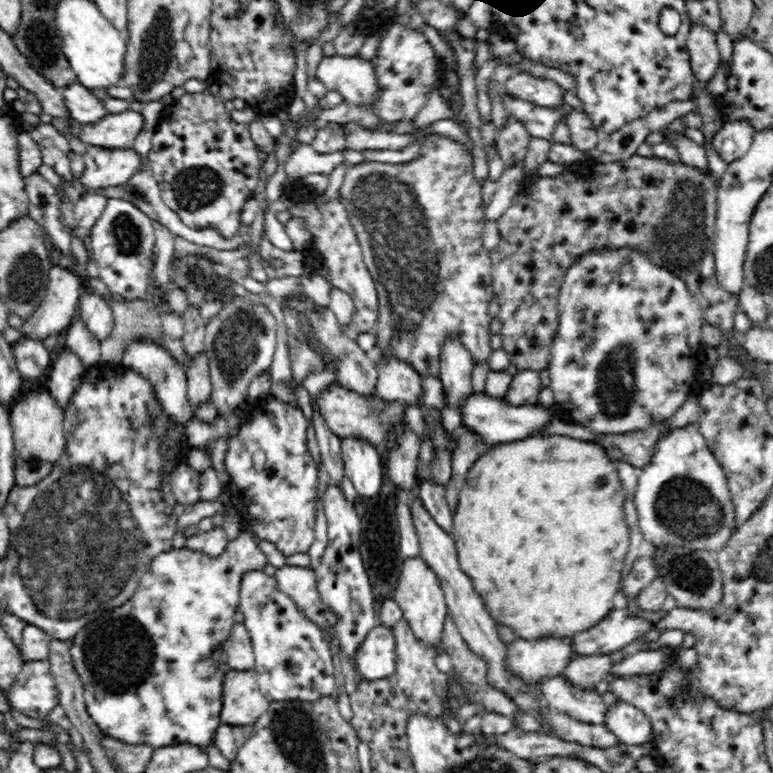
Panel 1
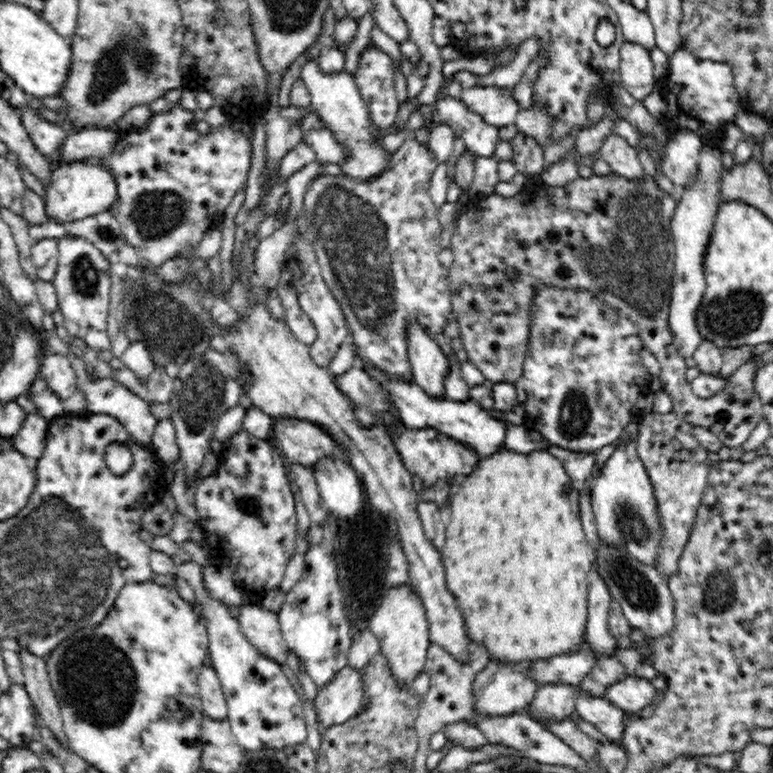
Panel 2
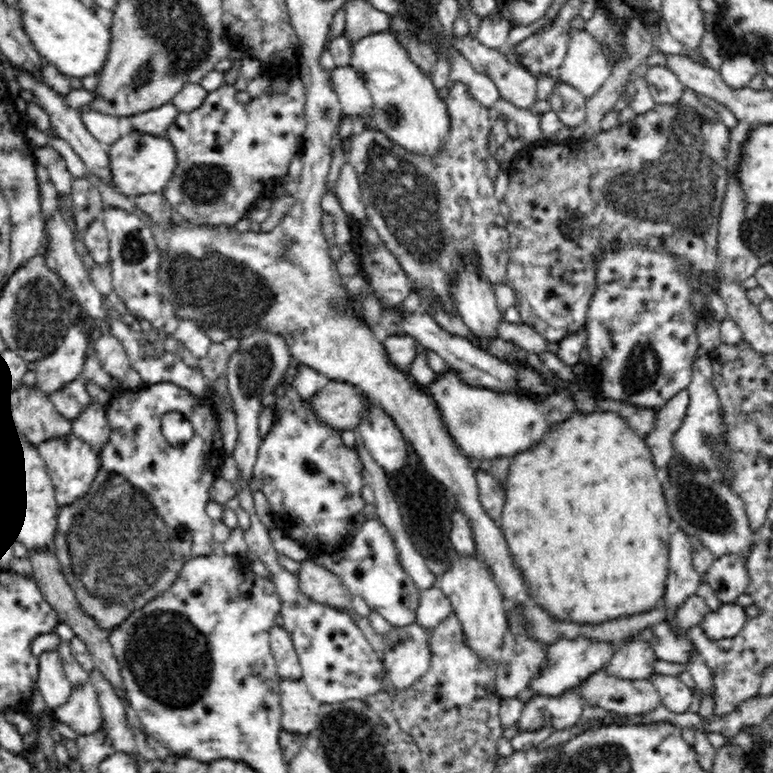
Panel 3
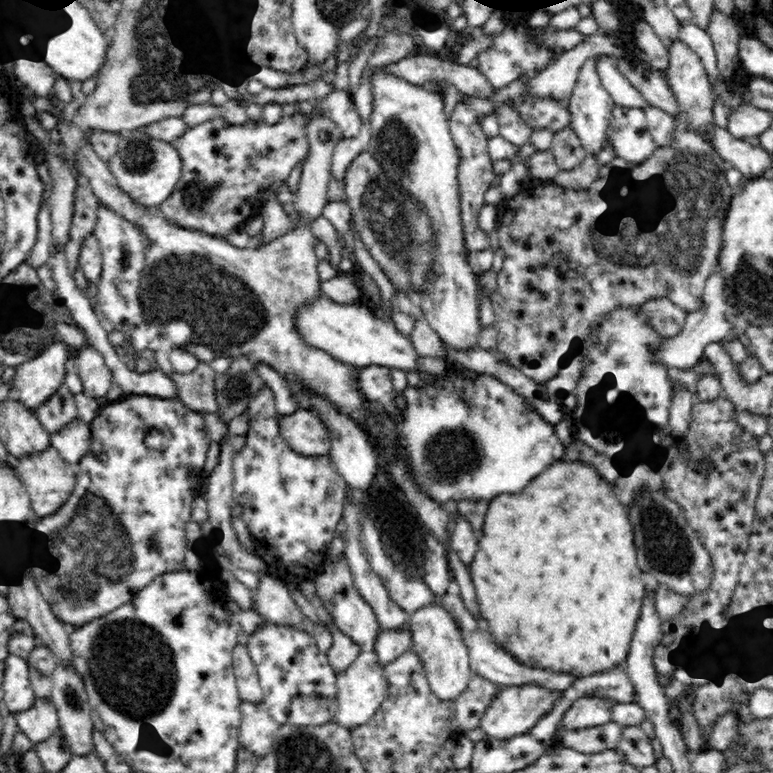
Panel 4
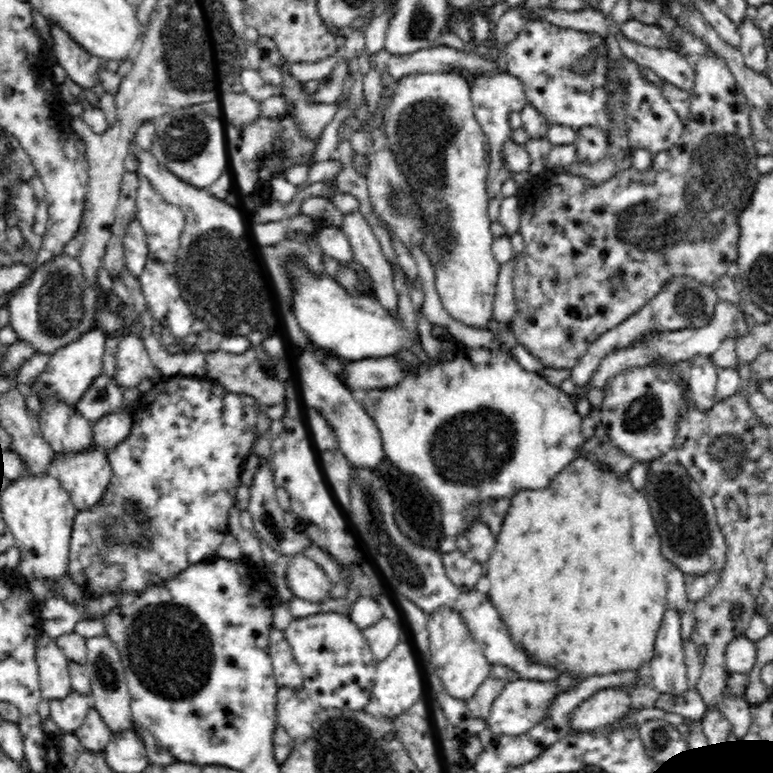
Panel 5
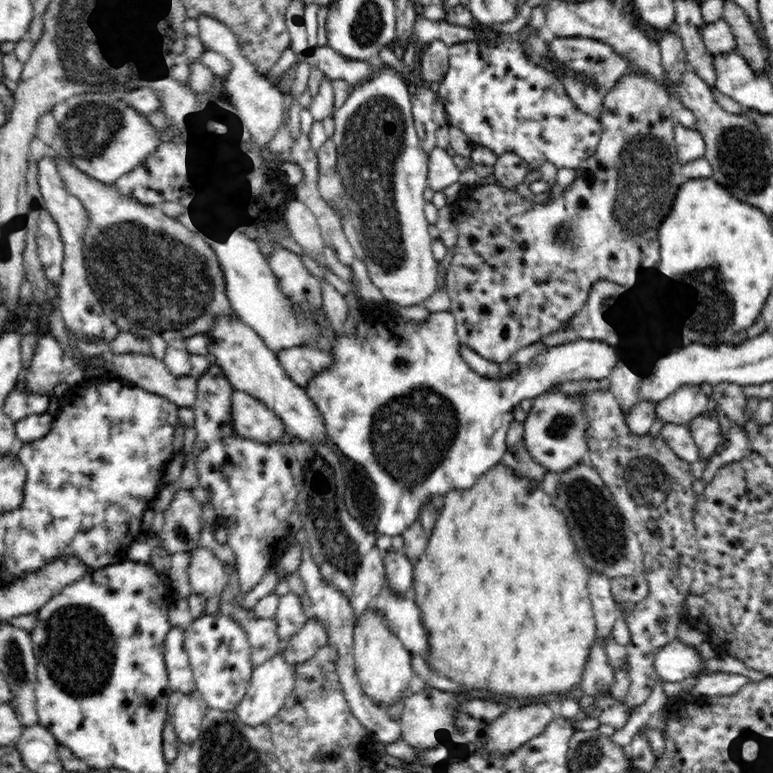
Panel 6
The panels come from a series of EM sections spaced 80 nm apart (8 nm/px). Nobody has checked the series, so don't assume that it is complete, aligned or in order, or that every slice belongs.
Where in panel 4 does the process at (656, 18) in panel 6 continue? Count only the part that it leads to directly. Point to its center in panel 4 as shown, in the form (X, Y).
(700, 0)

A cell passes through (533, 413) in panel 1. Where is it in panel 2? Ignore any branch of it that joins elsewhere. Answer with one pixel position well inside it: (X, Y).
(469, 423)

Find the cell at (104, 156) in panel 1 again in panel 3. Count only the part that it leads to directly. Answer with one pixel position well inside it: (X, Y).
(142, 164)

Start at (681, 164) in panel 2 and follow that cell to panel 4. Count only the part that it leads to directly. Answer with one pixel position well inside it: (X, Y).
(747, 122)

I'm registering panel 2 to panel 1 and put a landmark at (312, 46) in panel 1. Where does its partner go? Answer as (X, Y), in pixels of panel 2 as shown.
(294, 51)

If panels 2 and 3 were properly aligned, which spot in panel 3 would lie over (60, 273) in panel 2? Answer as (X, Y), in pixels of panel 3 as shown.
(111, 248)

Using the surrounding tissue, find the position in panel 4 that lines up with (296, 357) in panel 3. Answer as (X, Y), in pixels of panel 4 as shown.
(279, 377)

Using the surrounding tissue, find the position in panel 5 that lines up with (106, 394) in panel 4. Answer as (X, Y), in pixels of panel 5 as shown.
(146, 375)

